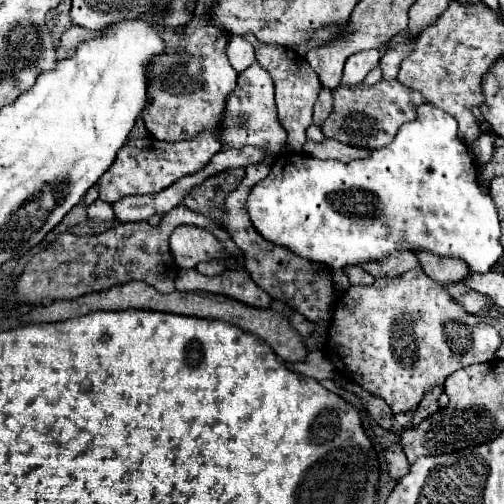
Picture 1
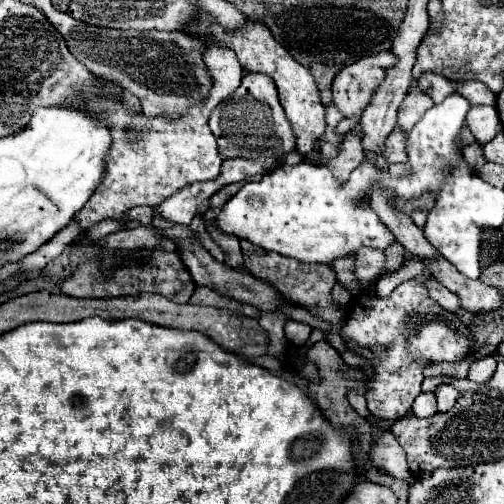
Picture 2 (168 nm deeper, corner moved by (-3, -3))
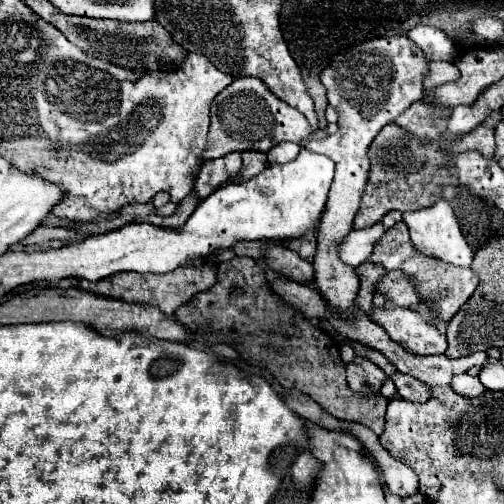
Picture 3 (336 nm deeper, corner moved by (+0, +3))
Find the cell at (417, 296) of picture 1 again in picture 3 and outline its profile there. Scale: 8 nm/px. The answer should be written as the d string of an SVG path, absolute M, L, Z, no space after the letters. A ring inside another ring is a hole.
M388 300L384 308L374 306L368 316L372 322L382 326L394 342L416 354L446 352L446 336L436 328L436 324L428 316L412 308L394 306L394 302Z

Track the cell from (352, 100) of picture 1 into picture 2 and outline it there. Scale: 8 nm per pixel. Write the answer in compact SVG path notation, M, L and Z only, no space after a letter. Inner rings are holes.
M411 90L399 108L399 124L397 126L403 130L411 130L431 106L433 106L433 100L427 94L423 94L419 90Z

